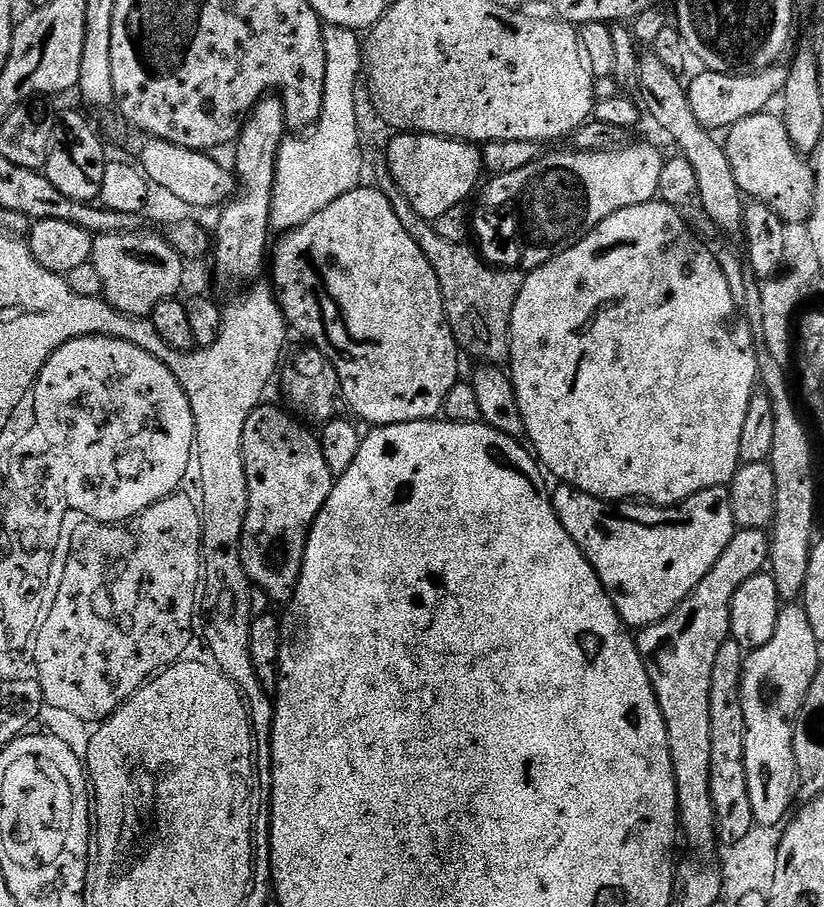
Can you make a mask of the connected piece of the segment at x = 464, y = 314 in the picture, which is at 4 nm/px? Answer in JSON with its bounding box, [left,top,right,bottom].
[382,179,524,362]

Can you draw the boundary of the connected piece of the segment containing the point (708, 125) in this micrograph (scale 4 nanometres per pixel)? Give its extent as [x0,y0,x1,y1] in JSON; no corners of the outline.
[687,66,787,130]

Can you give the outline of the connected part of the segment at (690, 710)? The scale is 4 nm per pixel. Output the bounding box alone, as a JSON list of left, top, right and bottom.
[638,529,772,802]

